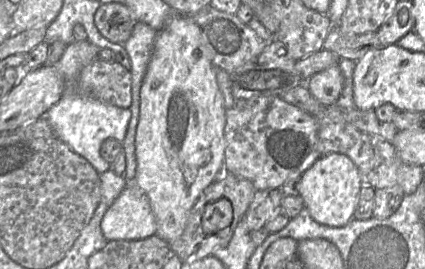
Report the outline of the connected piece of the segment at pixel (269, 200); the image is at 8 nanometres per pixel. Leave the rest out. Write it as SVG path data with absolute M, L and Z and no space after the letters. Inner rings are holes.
M281 189L257 190L248 210L245 220L250 231L265 226L281 207L283 193Z

